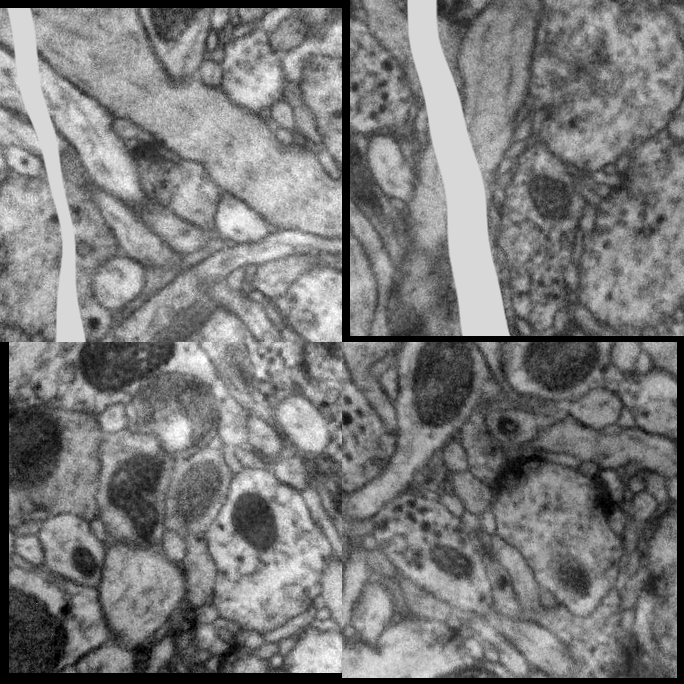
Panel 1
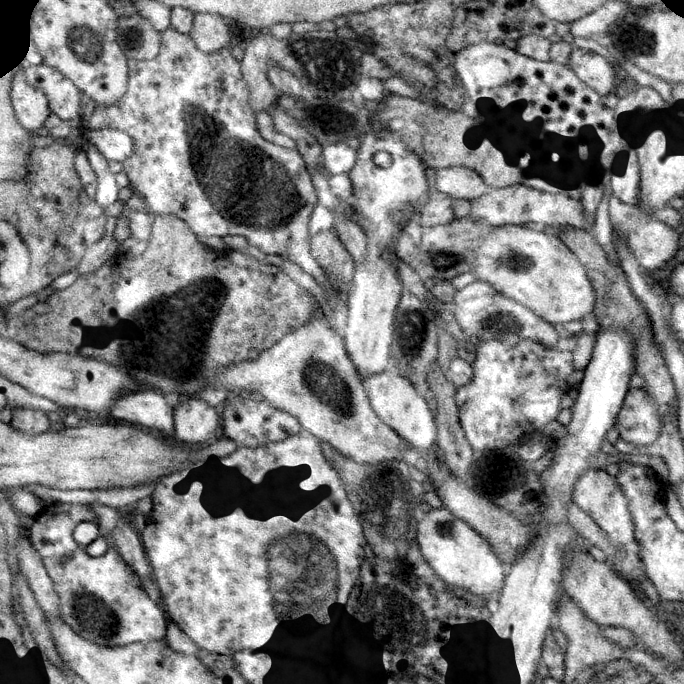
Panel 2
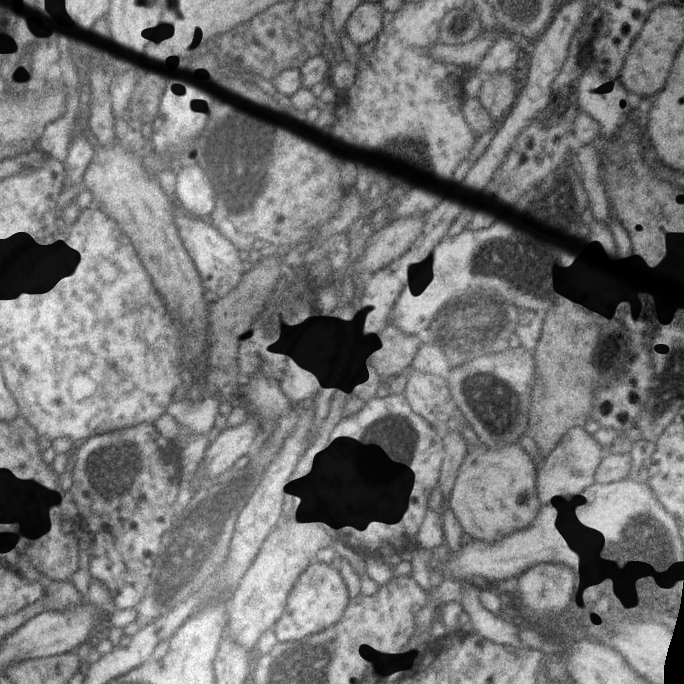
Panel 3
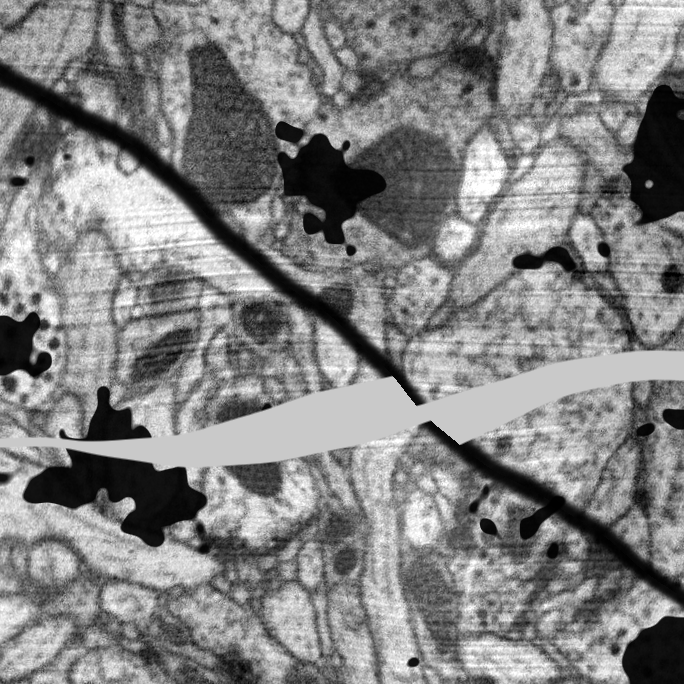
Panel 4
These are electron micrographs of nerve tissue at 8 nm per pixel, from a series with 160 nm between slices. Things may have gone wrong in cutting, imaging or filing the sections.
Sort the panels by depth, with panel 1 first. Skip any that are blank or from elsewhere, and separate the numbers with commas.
1, 3, 4, 2

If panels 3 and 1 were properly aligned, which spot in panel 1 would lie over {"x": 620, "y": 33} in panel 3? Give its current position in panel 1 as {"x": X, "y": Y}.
{"x": 342, "y": 426}

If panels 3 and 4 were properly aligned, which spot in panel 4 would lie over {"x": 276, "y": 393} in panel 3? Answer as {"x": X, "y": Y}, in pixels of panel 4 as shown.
{"x": 358, "y": 375}

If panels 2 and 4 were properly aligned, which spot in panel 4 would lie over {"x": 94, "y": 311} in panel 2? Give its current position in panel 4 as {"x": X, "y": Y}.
{"x": 434, "y": 102}

